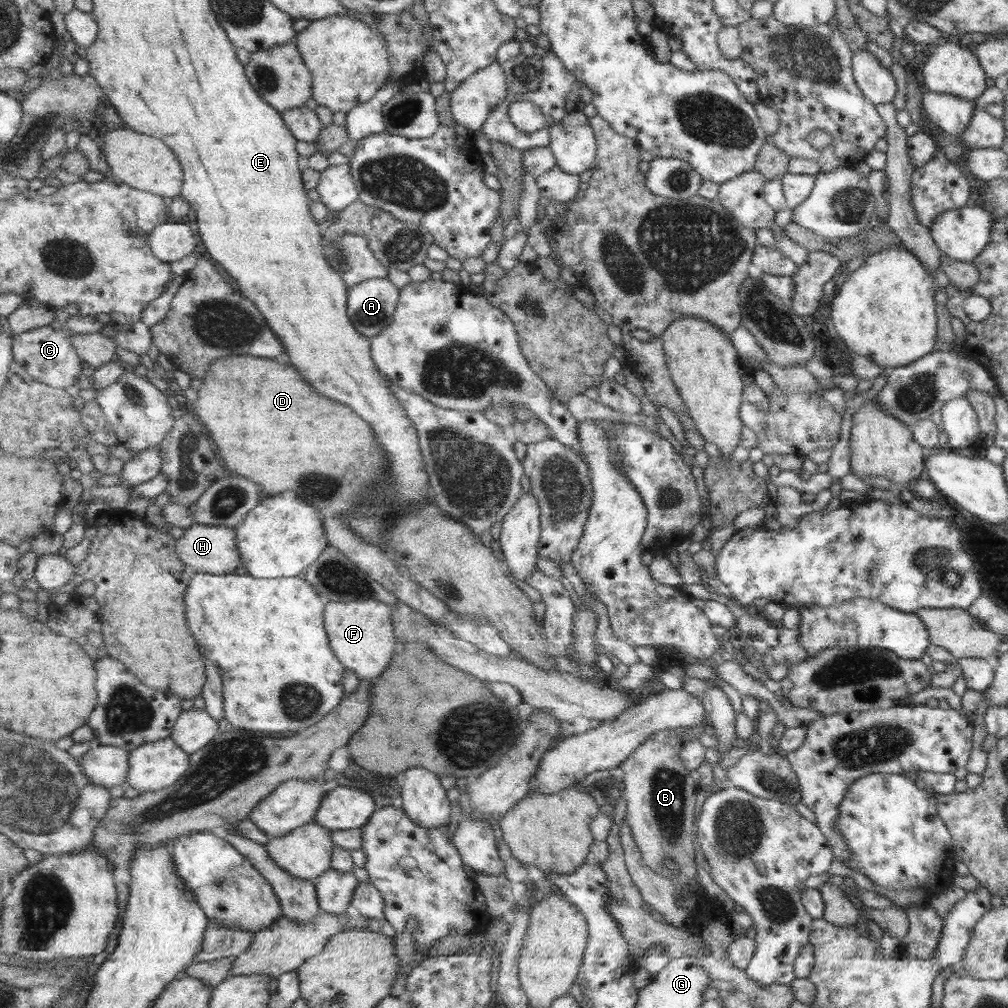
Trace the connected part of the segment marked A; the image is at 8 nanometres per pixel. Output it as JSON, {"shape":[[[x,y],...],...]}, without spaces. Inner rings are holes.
{"shape":[[[372,278],[350,287],[348,313],[352,323],[369,339],[380,335],[393,322],[400,294],[387,278]]]}

